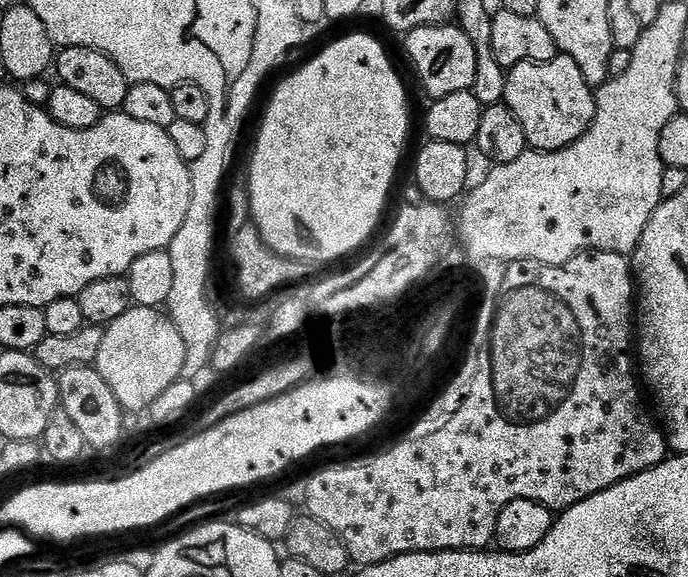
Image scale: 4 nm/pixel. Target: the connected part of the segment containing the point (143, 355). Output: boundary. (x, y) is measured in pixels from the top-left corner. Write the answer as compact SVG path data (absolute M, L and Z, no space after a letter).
M133 306L104 328L102 350L98 350L94 367L106 378L106 386L114 390L114 398L118 398L125 413L144 414L160 394L184 376L185 362L186 346L174 322L163 311Z

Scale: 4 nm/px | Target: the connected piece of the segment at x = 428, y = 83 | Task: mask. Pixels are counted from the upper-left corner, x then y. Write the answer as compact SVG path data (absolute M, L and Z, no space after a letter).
M455 23L438 26L422 26L407 33L404 48L408 51L408 60L420 79L420 84L429 92L432 100L446 94L471 92L476 74L475 48L467 34Z

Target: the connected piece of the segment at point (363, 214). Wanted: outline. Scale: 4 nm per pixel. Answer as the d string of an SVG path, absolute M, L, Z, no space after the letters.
M356 32L353 36L344 36L324 48L305 68L288 76L276 88L268 109L264 112L264 121L260 124L260 133L256 136L256 149L252 152L252 165L248 168L248 200L246 207L252 212L252 221L258 226L266 246L279 256L291 260L303 260L305 265L328 264L331 260L340 260L351 252L356 252L376 232L380 224L380 215L388 204L388 195L392 192L392 183L396 180L396 171L400 168L400 159L404 156L404 143L408 140L408 92L388 57L388 52L372 36Z

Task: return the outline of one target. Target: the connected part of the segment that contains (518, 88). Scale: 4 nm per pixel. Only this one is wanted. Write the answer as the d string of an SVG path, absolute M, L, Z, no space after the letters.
M557 54L550 62L518 62L518 66L507 69L505 78L505 94L503 103L514 110L514 118L518 118L529 149L537 152L557 152L582 138L596 117L596 94L592 87L582 78L582 70L578 70L574 58Z

